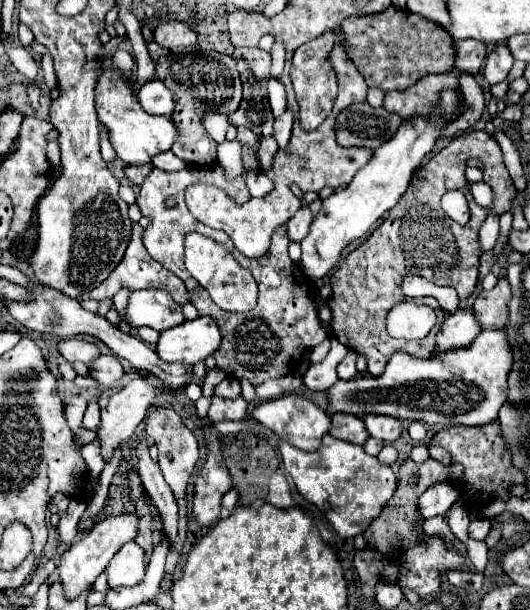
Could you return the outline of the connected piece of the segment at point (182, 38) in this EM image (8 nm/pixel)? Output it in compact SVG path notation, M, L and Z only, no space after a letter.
M163 21L155 29L155 41L161 47L187 47L197 43L197 35L181 21Z

